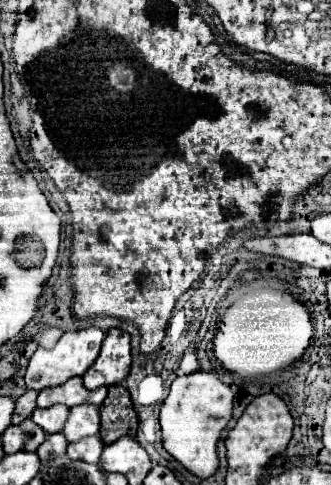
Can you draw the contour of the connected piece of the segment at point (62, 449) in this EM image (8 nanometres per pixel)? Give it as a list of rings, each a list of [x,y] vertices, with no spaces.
[[[54,433],[54,435],[46,435],[46,441],[38,447],[38,457],[42,463],[46,463],[50,457],[58,457],[64,455],[68,447],[68,441],[64,437],[64,433]]]

